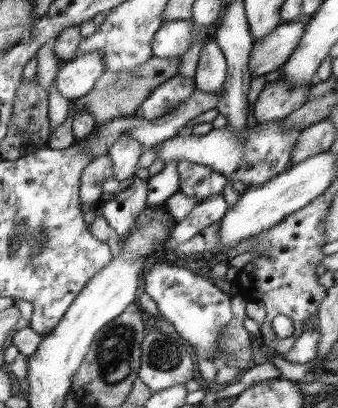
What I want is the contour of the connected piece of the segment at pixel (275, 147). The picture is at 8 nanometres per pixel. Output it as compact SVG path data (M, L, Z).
M282 119L260 123L257 120L251 120L249 126L241 132L243 142L239 142L237 134L229 127L226 125L217 130L212 129L205 136L189 133L189 135L178 135L171 140L161 142L157 150L158 158L161 158L165 165L178 160L203 164L228 177L229 181L241 180L250 186L267 182L292 165L291 151L302 130L283 130Z

